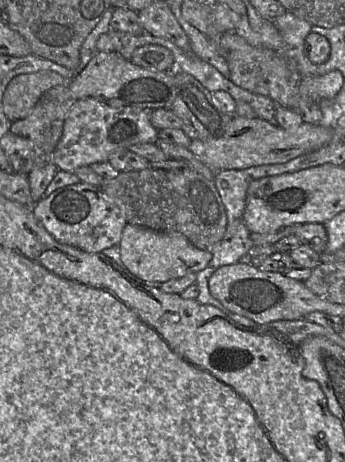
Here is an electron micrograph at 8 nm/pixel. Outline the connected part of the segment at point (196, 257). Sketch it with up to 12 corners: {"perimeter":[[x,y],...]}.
{"perimeter":[[126,224],[123,268],[159,283],[197,273],[212,253],[182,233]]}

